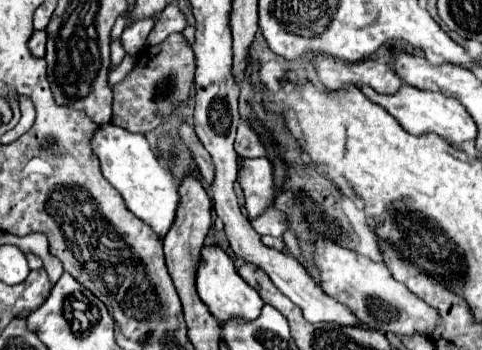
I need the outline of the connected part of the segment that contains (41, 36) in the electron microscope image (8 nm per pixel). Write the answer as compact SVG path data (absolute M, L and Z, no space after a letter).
M34 31L32 37L30 37L30 45L28 49L32 49L32 55L36 57L44 57L44 51L46 51L46 31Z

